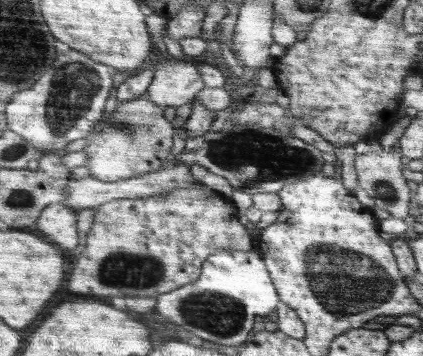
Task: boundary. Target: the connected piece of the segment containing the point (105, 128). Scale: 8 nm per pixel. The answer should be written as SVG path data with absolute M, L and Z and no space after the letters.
M144 93L140 98L118 102L112 115L107 118L102 116L90 134L86 135L85 140L89 141L82 151L88 154L89 160L85 162L85 167L90 170L91 176L103 180L102 182L115 182L162 170L166 164L166 156L172 148L172 138L174 138L172 124L162 116L162 109L164 107L158 106L147 93Z

